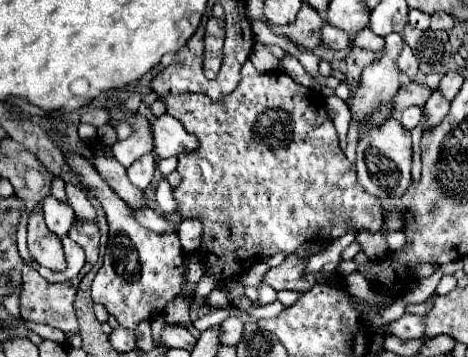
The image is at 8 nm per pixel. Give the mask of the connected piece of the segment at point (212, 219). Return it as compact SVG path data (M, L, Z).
M245 61L245 65L241 67L241 81L237 85L237 89L229 95L225 95L221 101L213 101L211 97L205 97L203 93L185 93L185 95L177 95L177 97L165 97L163 103L167 105L167 113L177 117L185 131L195 135L199 141L199 147L195 151L187 151L183 155L179 155L179 167L177 173L181 175L181 183L173 189L173 197L177 201L177 213L185 219L199 219L203 223L203 239L201 245L197 249L197 253L203 257L205 261L205 271L211 271L217 287L221 287L225 281L229 279L239 279L243 275L243 269L249 269L255 261L275 255L275 253L293 253L299 245L309 243L309 241L335 241L339 237L343 237L349 231L359 231L359 229L367 229L367 231L381 231L383 221L381 221L381 201L369 193L363 191L363 187L357 183L355 179L355 163L351 163L343 149L339 147L339 137L335 131L335 125L325 109L325 97L319 91L313 89L305 89L303 85L297 85L289 75L285 75L283 71L275 73L259 73L251 61Z

